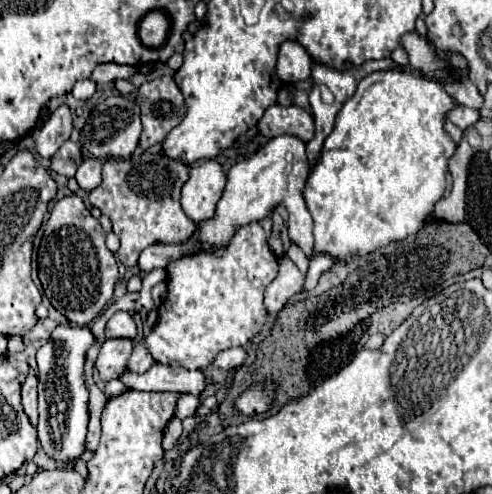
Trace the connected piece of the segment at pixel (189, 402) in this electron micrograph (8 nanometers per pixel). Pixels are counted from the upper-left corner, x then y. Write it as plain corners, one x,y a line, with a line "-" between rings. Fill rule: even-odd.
179,394
175,416
177,416
179,420
183,420
183,418
187,418
187,416
193,416
195,410
197,410
197,406
199,406
199,398
197,398
197,396
193,396
193,394

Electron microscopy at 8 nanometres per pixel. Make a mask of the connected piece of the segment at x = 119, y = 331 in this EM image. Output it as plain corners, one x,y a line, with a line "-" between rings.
115,312
105,326
105,338
129,338
137,336
135,320
127,312

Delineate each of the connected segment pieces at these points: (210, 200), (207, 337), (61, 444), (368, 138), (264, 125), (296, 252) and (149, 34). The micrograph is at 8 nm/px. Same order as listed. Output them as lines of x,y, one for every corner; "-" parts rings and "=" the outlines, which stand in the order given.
215,160
195,164
189,168
189,178
181,188
183,212
193,220
211,218
213,210
225,190
225,172
=
255,222
243,226
231,240
227,248
213,254
199,254
193,258
181,258
173,262
167,270
167,296
159,306
159,320
149,336
145,336
145,346
153,358
167,366
183,368
207,368
217,352
231,346
245,346
253,336
259,334
267,320
263,308
263,292
269,282
277,276
277,256
269,250
263,228
=
57,326
51,338
37,352
39,366
39,442
43,452
55,462
73,464
87,450
85,434
89,420
89,390
85,384
85,356
95,344
95,334
87,326
=
383,70
365,76
355,94
343,104
335,118
333,132
325,138
321,156
305,184
303,198
313,216
315,246
313,256
327,254
337,262
351,262
369,252
381,250
389,242
417,234
433,206
443,198
447,160
457,148
443,130
445,114
455,106
441,84
405,70
=
273,104
269,106
269,110
265,110
265,116
259,122
259,132
267,138
291,134
301,138
303,142
309,142
315,134
315,126
313,126
313,116
303,108
295,104
287,108
=
291,242
291,246
289,246
289,250
287,250
287,256
297,264
297,268
301,270
301,272
307,272
307,256
303,254
303,250
295,244
295,242
=
153,10
149,14
143,16
143,20
139,22
139,38
145,46
153,46
159,48
169,32
169,16
163,10

